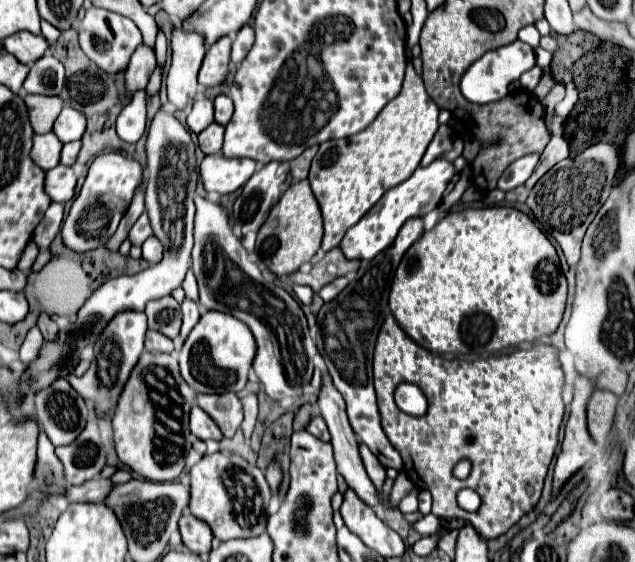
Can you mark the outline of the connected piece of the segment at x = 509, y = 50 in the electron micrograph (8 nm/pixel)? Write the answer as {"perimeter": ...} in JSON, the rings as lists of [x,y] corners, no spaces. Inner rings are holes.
{"perimeter":[[[513,41],[505,47],[493,49],[489,53],[485,53],[481,59],[477,59],[463,75],[461,79],[461,93],[465,95],[467,101],[471,103],[491,103],[491,101],[499,101],[509,93],[509,83],[519,79],[525,71],[529,71],[535,65],[535,53],[533,49],[523,43],[523,41]]]}

